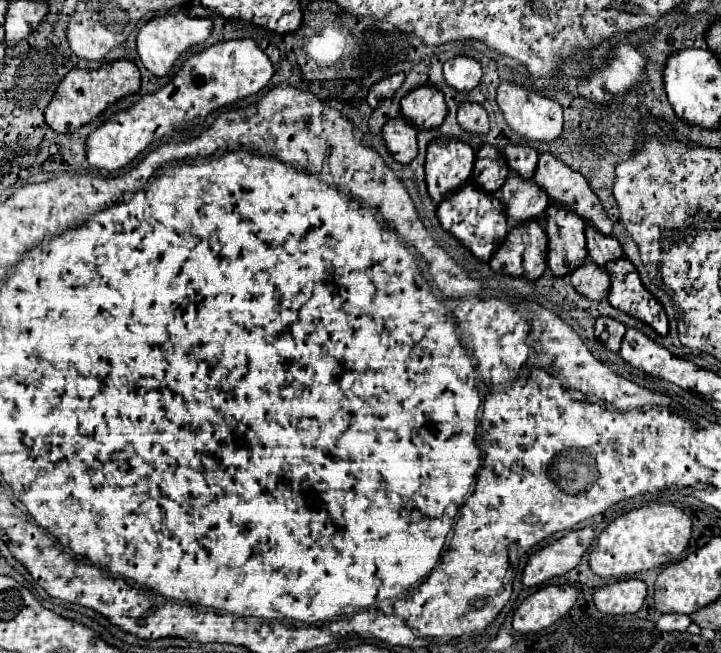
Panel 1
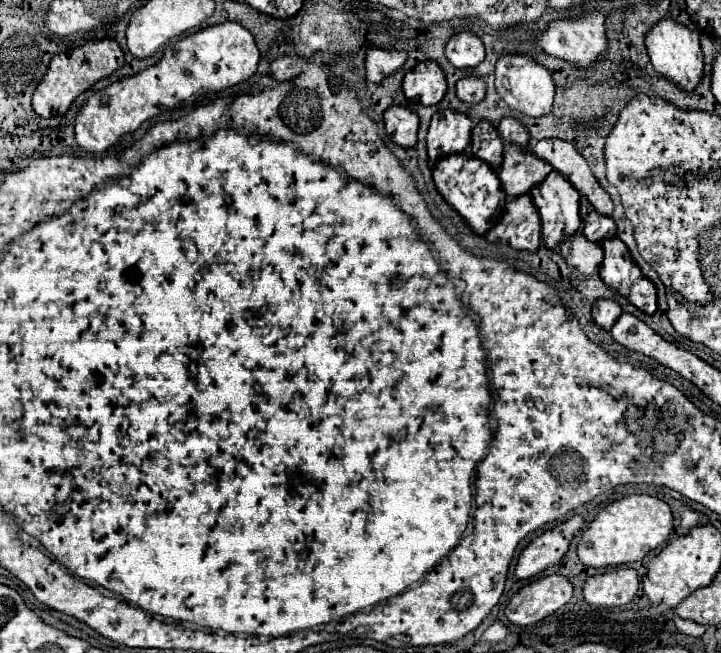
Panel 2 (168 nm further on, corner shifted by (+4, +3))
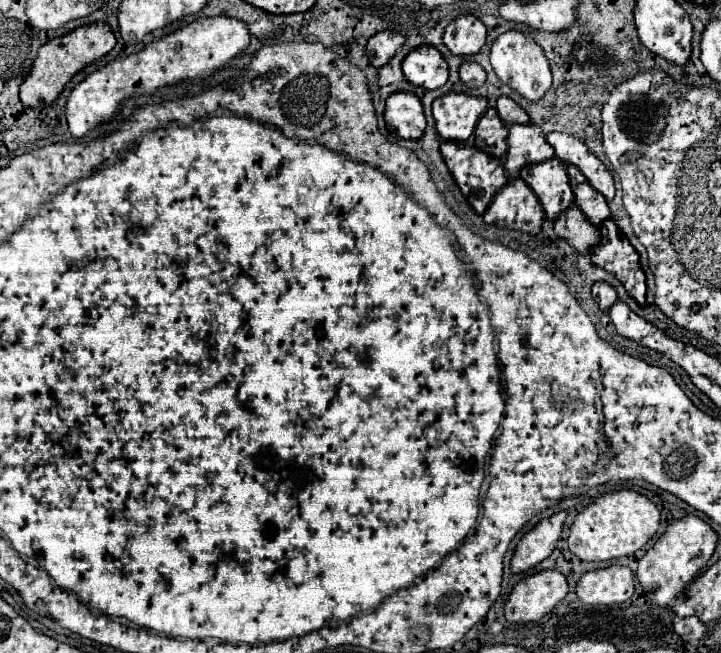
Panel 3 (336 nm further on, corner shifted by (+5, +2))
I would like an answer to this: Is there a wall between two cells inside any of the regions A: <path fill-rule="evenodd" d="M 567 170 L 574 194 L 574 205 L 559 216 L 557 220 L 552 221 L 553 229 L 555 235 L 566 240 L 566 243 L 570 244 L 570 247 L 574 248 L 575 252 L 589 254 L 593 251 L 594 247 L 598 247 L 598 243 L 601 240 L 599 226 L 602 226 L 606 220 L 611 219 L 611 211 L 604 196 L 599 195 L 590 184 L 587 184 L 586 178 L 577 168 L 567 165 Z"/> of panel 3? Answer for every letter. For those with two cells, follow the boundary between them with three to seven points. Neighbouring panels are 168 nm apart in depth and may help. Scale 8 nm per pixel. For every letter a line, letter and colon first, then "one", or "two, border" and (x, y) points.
A: two, border (574, 205), (588, 222), (598, 227)

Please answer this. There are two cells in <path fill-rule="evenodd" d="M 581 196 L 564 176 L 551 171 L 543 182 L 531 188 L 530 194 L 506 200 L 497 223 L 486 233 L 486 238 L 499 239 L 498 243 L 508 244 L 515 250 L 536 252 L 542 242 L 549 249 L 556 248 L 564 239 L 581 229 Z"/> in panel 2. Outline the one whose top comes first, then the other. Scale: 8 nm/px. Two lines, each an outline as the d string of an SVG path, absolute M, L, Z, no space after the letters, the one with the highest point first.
M551 171L543 182L534 185L530 191L532 203L535 204L541 218L542 242L551 248L556 248L564 239L570 238L577 230L581 229L580 200L582 194L572 187L564 176L557 171Z
M530 194L508 198L497 223L486 233L486 238L499 239L515 250L538 251L542 243L539 210Z

